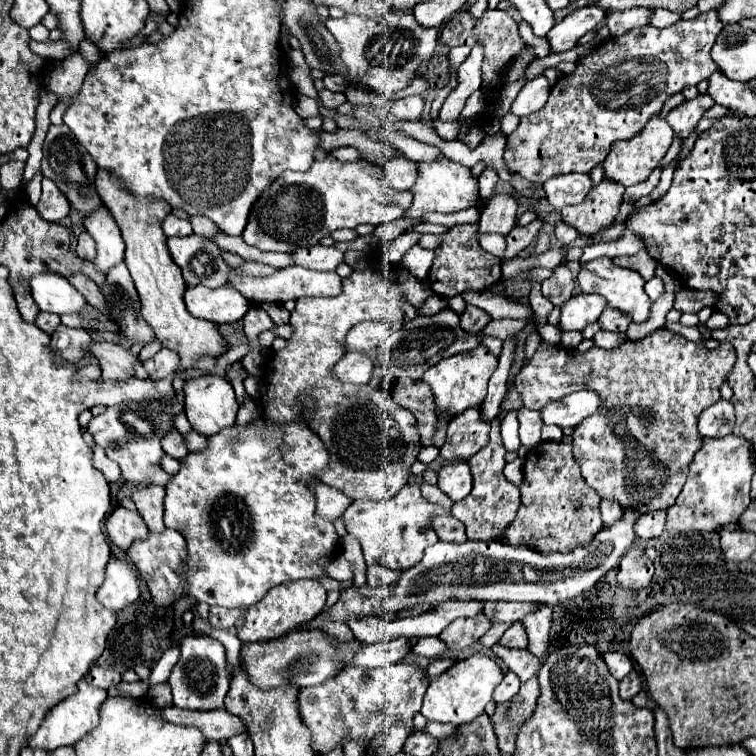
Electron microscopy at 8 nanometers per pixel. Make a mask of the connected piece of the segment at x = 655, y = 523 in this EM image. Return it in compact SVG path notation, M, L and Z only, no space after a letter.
M651 511L647 515L641 517L641 521L637 523L637 537L641 539L651 539L651 537L659 537L663 527L665 527L665 511Z

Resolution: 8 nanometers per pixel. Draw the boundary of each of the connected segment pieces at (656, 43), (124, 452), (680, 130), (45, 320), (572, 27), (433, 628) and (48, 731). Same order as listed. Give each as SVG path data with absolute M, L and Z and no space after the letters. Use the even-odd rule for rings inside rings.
M709 11L701 13L693 21L681 19L677 25L667 29L647 25L627 31L625 35L621 35L621 45L617 45L613 39L607 39L597 51L579 59L573 73L559 77L549 93L547 103L539 111L521 117L519 127L507 137L505 163L509 171L519 173L533 183L545 183L549 177L561 173L589 173L595 165L605 161L613 141L631 139L633 135L637 135L645 127L645 123L661 111L667 97L679 93L687 85L705 81L717 69L709 51L721 27L723 23L717 19L717 13Z
M163 401L151 403L121 403L107 407L105 413L91 419L87 431L93 435L95 443L101 445L111 461L121 467L121 475L129 483L143 483L143 485L161 485L165 487L171 481L171 475L163 471L161 457L165 455L161 447L161 439L167 431L175 429L175 415L165 411Z
M699 95L695 99L687 99L679 107L669 111L667 123L673 127L675 135L679 135L681 139L687 139L689 133L697 127L703 113L707 109L711 109L713 105L715 105L715 101L709 95Z
M41 311L39 315L37 315L37 321L35 321L35 325L39 327L39 329L43 329L43 331L47 331L49 335L59 327L59 315L51 315L51 313L45 313L45 311Z
M587 5L571 11L561 23L557 23L547 33L547 39L551 43L551 53L559 53L575 47L579 37L597 29L605 21L605 15L607 11L599 11L599 7L595 5Z
M447 599L447 603L439 603L417 617L391 621L391 627L387 627L387 631L391 631L391 639L437 635L457 617L471 617L475 613L483 613L483 605L485 603L475 603L475 599L471 599L471 603L463 603L461 599Z
M85 679L79 681L79 691L73 693L71 697L63 699L61 703L57 703L55 707L51 707L41 723L41 727L29 735L27 745L31 749L45 749L45 751L55 751L59 747L65 745L73 745L79 739L83 739L89 731L95 729L95 725L99 723L99 707L101 703L107 699L107 691L99 689L99 687L91 687Z

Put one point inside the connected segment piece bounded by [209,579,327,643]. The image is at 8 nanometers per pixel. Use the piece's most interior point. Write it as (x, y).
(285, 607)

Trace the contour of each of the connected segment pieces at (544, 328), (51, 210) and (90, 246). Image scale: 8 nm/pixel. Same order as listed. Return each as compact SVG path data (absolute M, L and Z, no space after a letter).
M546 323L544 325L536 326L535 328L539 331L543 341L551 344L559 344L561 340L560 330L557 326Z
M43 179L43 193L35 209L45 221L51 221L51 223L59 223L71 211L67 197L57 189L57 185L51 179Z
M83 231L83 233L79 235L77 255L79 255L81 259L89 259L89 261L93 261L95 255L97 255L97 251L95 251L95 241L91 239L91 235L89 235L87 231Z

